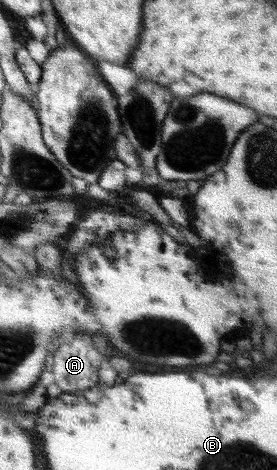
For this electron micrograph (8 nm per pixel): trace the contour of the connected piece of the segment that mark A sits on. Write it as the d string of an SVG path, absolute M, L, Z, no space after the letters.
M75 333L75 339L69 343L59 343L53 353L54 383L64 391L83 391L97 387L97 371L105 359L103 353L110 357L111 349L95 349L91 333Z

